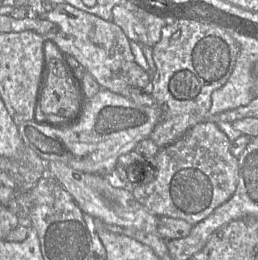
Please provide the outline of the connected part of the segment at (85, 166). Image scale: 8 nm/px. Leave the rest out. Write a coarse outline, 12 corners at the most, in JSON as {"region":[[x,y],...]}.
{"region":[[101,88],[76,125],[18,130],[45,163],[114,178],[150,137],[156,105]]}

